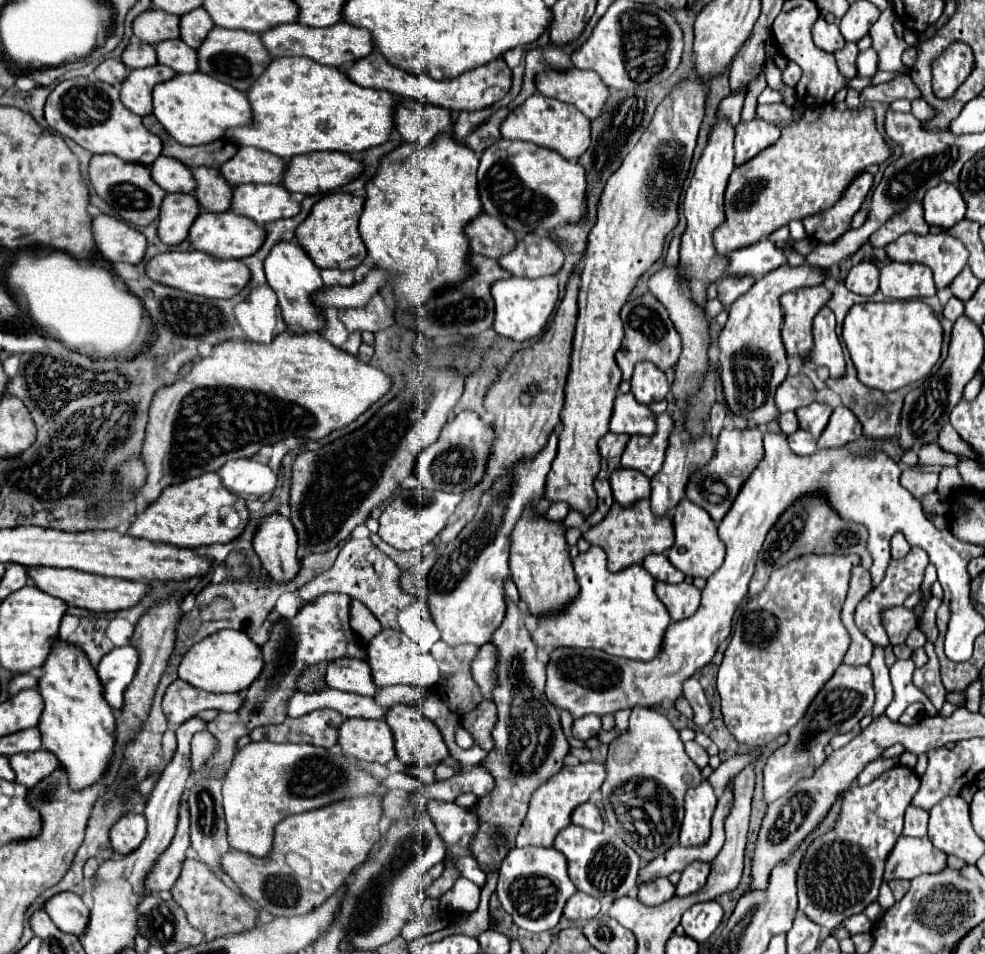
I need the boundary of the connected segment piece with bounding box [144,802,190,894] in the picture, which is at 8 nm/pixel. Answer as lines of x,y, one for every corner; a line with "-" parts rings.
182,802
176,836
174,836
172,844
168,846
168,850
160,854
158,862
150,868
148,876
144,878
146,894
156,894
162,890
170,890
174,886
176,878
180,876
188,846
190,846
190,814
186,808
186,802

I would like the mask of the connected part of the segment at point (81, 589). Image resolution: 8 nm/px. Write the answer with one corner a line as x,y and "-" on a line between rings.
26,566
30,584
40,588
42,592
64,600
70,606
80,606
92,612
116,612
134,606
148,590
144,582
120,580
108,576
96,576
90,572
76,572
74,568
48,568
48,566

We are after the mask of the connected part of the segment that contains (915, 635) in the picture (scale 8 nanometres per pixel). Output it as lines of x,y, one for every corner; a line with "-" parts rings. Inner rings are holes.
914,628
914,630
908,634
908,638
906,638
906,644
908,644
912,650
924,646
924,642
926,642
926,636
924,636
924,632
922,632
920,628

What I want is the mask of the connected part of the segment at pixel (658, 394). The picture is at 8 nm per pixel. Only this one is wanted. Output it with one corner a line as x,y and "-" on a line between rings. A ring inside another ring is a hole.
638,362
632,376
632,394
642,404
660,402
666,398
670,386
666,374
658,370
652,362

